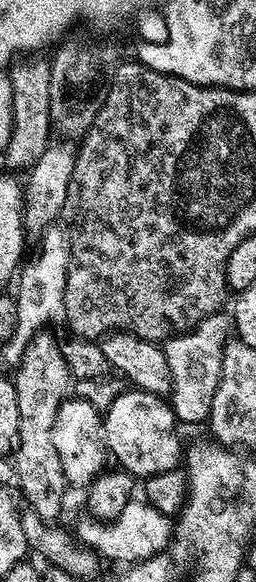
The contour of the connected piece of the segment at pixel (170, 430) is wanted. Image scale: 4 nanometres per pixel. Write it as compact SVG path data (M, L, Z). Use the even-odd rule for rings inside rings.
M135 387L125 388L122 395L102 417L102 432L107 452L121 470L136 479L147 479L162 471L177 468L182 461L180 437L176 434L176 413L165 398Z

